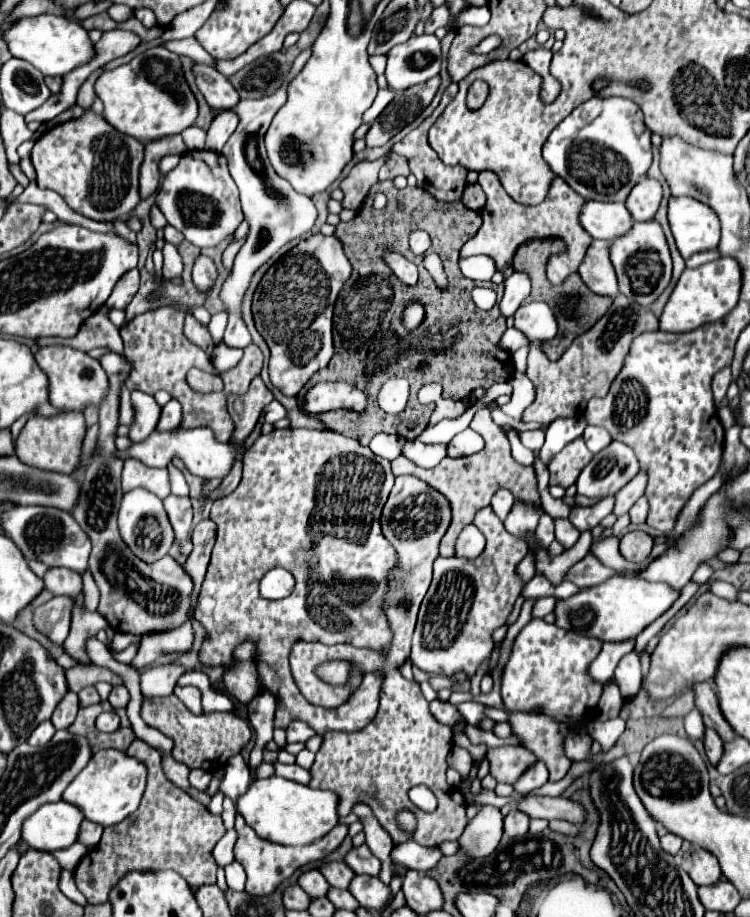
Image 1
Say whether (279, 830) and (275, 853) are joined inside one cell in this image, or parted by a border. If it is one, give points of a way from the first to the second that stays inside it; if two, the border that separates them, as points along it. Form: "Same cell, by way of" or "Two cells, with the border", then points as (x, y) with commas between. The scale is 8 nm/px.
Two cells, with the border (242, 817), (253, 828), (254, 833), (257, 833), (259, 838), (264, 838), (277, 844), (304, 846), (305, 844), (316, 842), (318, 839)

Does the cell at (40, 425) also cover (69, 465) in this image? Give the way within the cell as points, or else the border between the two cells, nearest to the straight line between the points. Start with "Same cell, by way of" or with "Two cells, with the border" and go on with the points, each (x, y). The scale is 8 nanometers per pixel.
Same cell, by way of (54, 447)

